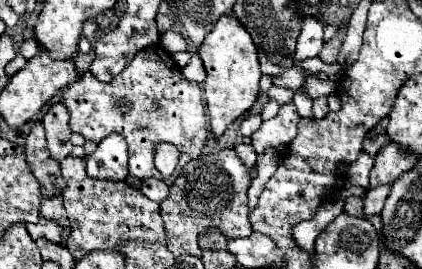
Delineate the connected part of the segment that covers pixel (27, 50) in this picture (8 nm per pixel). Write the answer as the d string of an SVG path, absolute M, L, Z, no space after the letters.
M26 39L22 45L20 45L20 55L28 61L28 59L32 59L34 55L38 55L38 51L40 51L40 45L38 45L38 41L36 39Z

